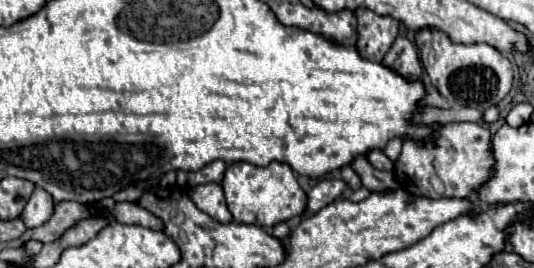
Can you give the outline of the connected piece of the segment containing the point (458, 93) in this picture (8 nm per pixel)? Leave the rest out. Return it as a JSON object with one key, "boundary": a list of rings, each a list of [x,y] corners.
{"boundary":[[[422,28],[416,34],[416,46],[432,86],[450,102],[450,106],[488,110],[510,92],[512,64],[500,50],[490,44],[456,44],[442,30]]]}

